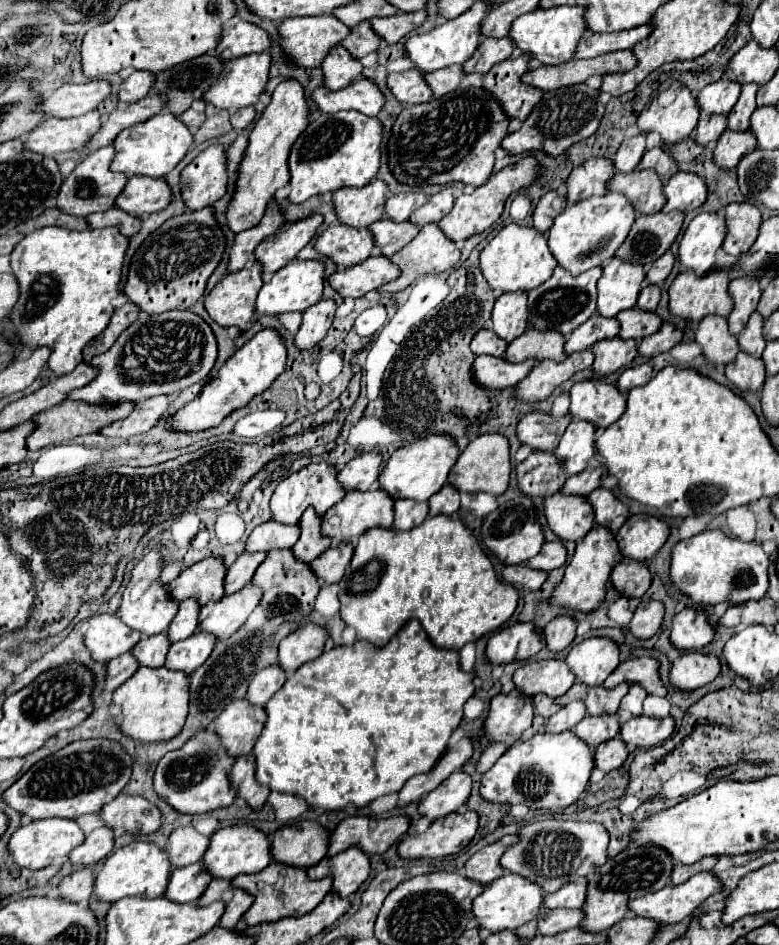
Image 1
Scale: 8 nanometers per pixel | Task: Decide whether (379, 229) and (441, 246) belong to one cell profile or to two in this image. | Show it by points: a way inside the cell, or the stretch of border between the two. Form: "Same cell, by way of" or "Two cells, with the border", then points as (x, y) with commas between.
Two cells, with the border (389, 257), (392, 257), (396, 252), (399, 252), (404, 246), (412, 242), (420, 233), (421, 227)

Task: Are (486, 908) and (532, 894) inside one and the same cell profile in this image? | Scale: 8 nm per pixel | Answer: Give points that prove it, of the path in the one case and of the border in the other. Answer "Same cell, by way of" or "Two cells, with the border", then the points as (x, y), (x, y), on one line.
Same cell, by way of (490, 908), (515, 894)

